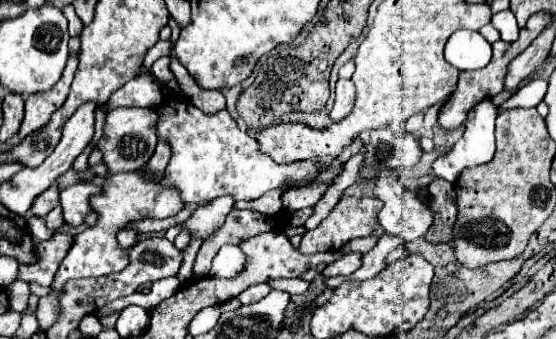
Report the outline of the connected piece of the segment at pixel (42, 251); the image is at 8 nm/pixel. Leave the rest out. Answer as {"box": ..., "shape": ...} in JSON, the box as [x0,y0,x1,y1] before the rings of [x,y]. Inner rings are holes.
{"box":[17,232,73,286],"shape":[[[55,232],[49,240],[39,242],[37,250],[35,250],[37,262],[27,264],[27,266],[19,266],[17,280],[37,282],[41,286],[51,286],[61,260],[65,258],[67,250],[71,248],[71,242],[73,242],[73,236],[61,234],[61,232]]]}

